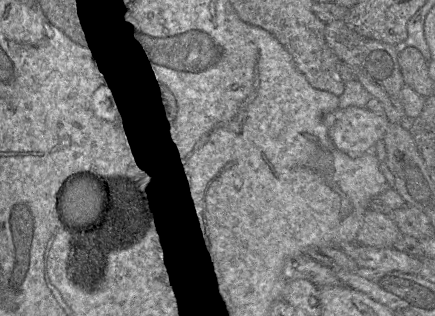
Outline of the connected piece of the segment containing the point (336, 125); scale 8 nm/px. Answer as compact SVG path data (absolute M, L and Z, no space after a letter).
M339 108L323 117L328 135L334 146L352 158L371 151L382 140L389 120L366 108Z

